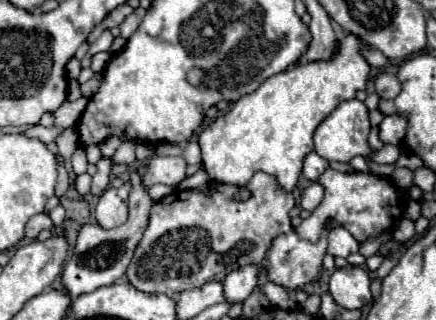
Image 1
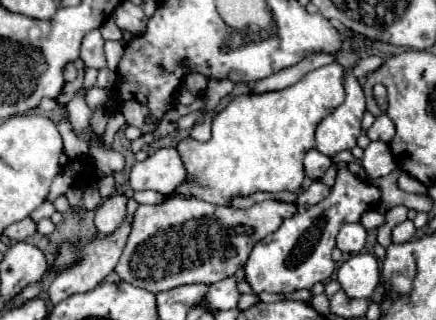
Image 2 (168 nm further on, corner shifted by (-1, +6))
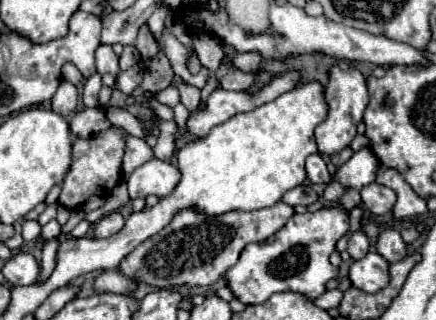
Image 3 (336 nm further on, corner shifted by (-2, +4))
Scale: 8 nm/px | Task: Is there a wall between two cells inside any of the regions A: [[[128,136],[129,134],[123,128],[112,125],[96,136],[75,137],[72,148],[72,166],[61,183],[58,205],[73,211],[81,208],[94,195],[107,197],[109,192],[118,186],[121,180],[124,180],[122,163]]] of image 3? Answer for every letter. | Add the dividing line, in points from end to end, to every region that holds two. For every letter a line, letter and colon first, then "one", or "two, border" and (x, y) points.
A: one

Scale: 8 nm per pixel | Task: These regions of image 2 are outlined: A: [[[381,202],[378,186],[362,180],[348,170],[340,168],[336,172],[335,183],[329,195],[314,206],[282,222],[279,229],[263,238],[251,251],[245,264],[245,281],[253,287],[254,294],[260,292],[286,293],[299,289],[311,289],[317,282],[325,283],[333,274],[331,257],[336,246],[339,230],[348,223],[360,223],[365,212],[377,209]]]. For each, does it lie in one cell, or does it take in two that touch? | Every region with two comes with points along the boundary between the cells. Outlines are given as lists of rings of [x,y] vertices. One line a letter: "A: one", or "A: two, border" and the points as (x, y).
A: one

